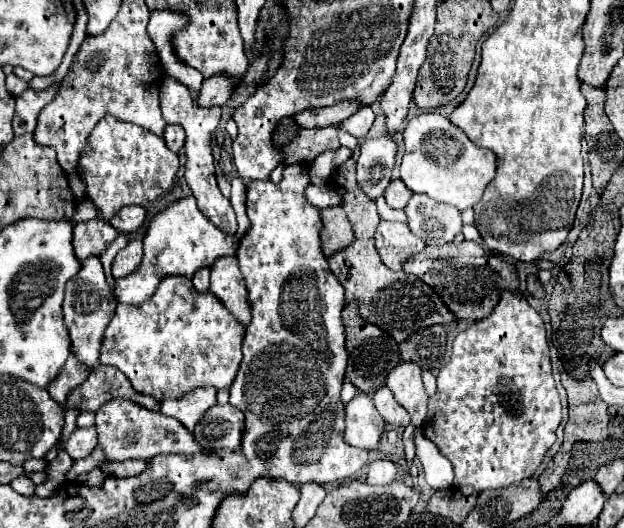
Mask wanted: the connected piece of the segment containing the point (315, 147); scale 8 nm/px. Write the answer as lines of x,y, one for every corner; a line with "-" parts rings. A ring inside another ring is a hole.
324,127
324,129
302,129
298,137
284,147
286,165
298,163
298,165
312,165
312,161
330,149
338,149
338,133
336,127

